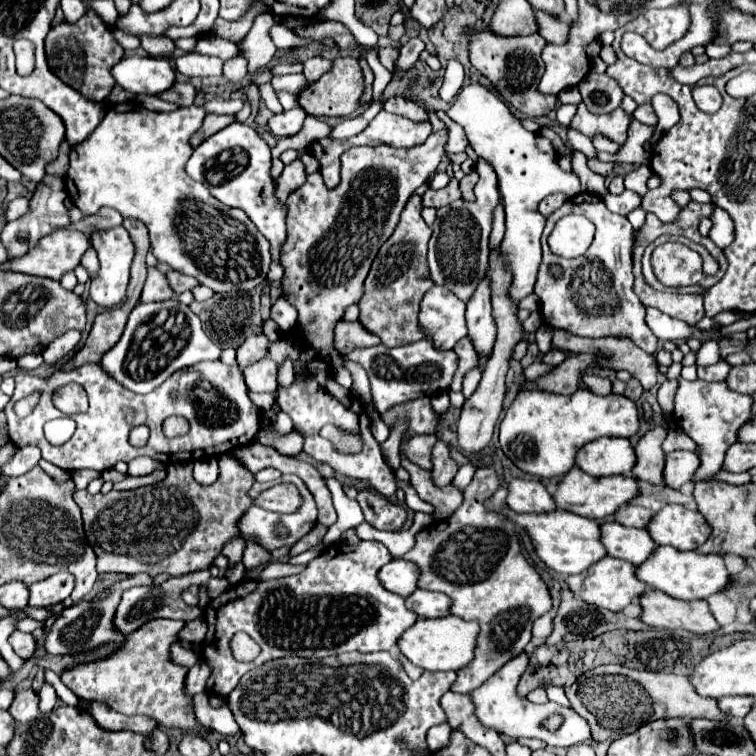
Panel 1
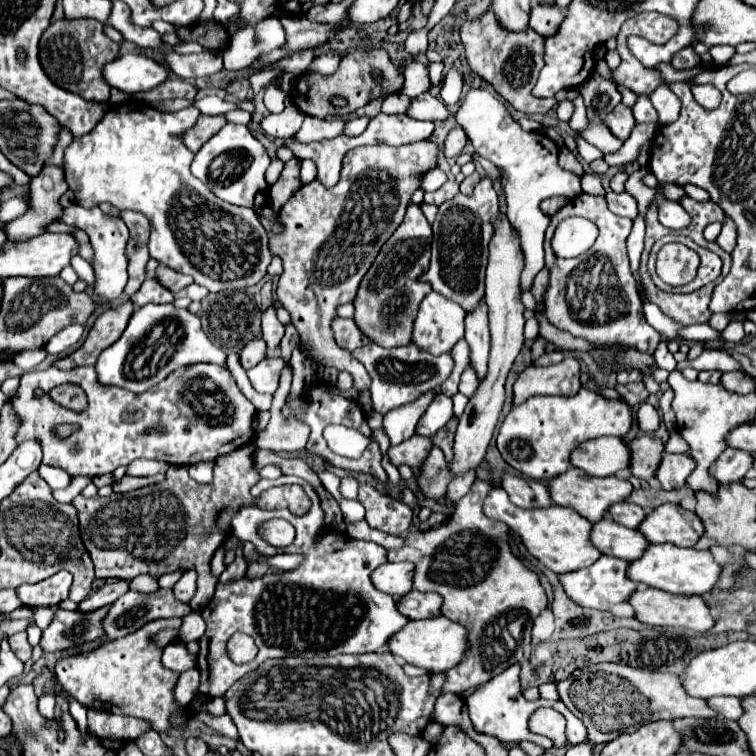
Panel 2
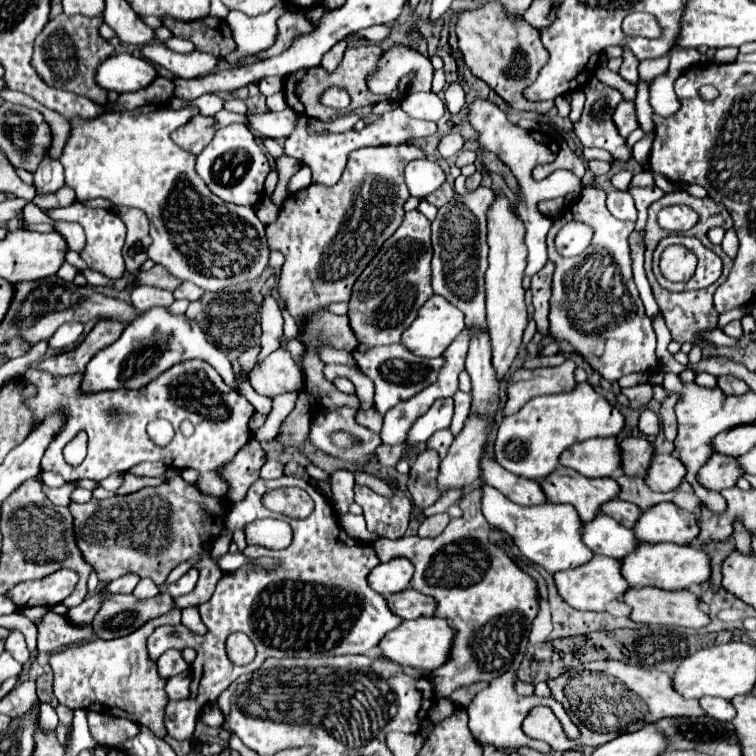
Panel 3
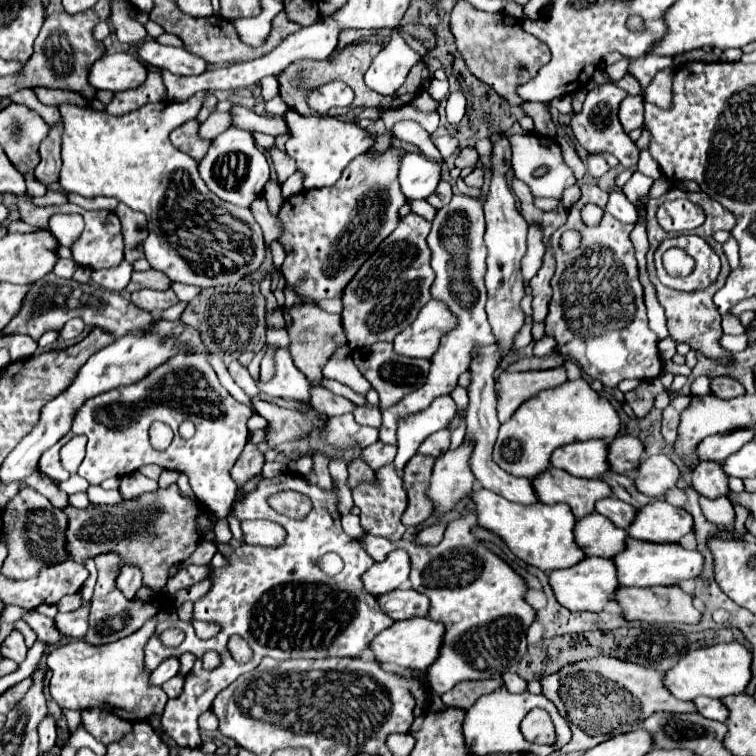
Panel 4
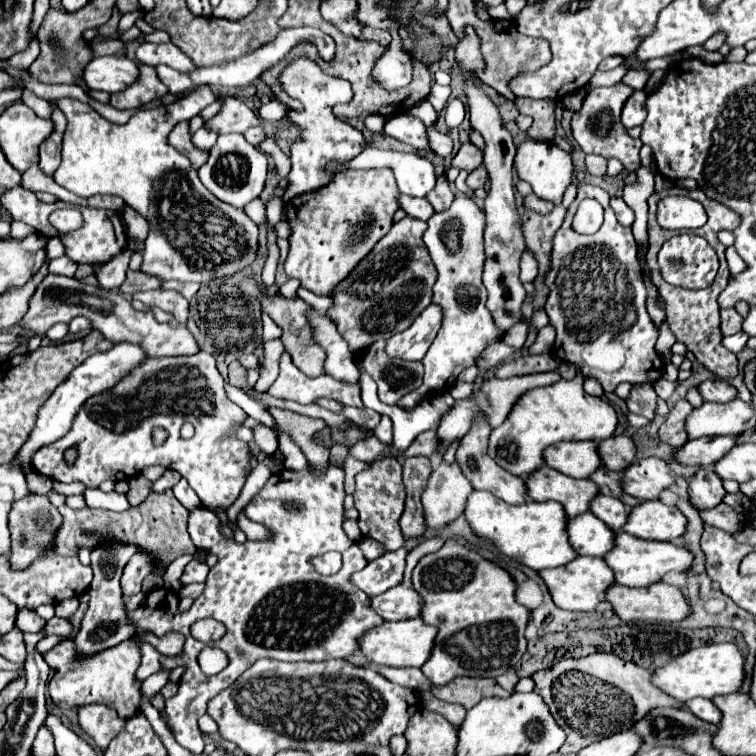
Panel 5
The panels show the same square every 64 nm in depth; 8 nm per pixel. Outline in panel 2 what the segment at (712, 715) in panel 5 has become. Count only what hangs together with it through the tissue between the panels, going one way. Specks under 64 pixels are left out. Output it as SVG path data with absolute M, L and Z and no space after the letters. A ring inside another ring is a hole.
M722 696L722 698L708 698L706 700L708 706L712 710L716 710L722 718L726 720L738 720L742 716L742 708L740 708L740 698L728 698L728 696Z

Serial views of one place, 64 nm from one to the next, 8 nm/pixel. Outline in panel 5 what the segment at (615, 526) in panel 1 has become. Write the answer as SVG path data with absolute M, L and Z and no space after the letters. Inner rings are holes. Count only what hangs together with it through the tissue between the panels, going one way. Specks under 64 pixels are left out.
M592 512L568 518L568 542L580 556L604 556L612 548L614 532Z

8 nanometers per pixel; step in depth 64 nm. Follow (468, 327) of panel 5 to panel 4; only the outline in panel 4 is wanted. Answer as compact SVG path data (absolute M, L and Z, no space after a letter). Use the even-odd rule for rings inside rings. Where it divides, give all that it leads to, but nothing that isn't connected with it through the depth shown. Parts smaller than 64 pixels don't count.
M456 194L452 202L440 208L432 220L432 230L428 234L428 246L432 250L432 270L436 272L436 280L432 284L432 298L440 300L448 306L448 310L456 316L456 326L448 330L434 356L430 358L430 372L426 384L406 394L398 404L406 404L406 416L426 408L440 394L450 394L458 384L458 376L470 368L472 352L478 346L488 346L496 342L492 334L488 314L484 310L486 304L486 288L484 288L484 272L486 272L486 246L484 246L484 212L482 200Z

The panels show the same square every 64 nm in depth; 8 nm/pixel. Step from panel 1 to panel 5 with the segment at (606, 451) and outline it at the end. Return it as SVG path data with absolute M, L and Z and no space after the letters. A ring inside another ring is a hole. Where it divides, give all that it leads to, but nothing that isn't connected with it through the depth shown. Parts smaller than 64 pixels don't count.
M560 442L544 450L544 462L572 478L588 478L602 464L594 442Z

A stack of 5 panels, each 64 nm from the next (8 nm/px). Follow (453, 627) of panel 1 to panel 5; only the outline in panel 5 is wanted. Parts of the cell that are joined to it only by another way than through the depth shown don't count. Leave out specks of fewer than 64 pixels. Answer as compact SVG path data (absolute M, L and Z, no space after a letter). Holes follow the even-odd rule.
M420 618L384 622L380 626L374 626L368 632L364 632L364 636L360 636L360 640L358 640L358 648L376 666L394 666L394 668L416 666L416 668L420 668L424 664L424 660L428 660L428 656L430 656L434 636L436 636L436 628L424 626Z

